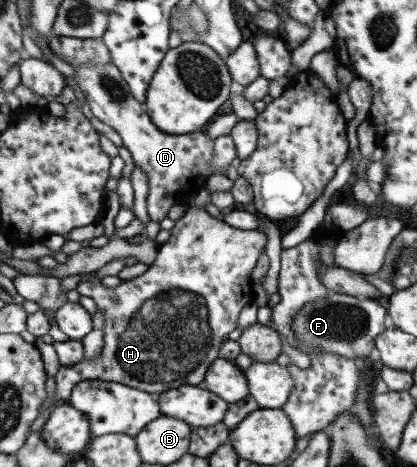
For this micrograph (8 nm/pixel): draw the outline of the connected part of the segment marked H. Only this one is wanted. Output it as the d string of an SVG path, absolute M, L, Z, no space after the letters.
M188 207L185 214L175 222L174 227L171 229L169 239L161 244L160 251L157 260L150 265L145 274L132 278L130 281L122 281L117 288L109 288L105 286L101 278L89 277L89 279L83 279L76 286L77 292L83 296L88 296L95 300L98 310L103 312L106 323L104 326L105 331L105 346L101 351L101 354L96 359L83 359L80 363L74 364L70 367L61 367L57 373L57 392L51 399L47 398L40 410L41 416L43 412L46 412L50 408L51 403L61 405L68 404L73 393L75 393L86 381L101 380L118 382L133 388L149 391L151 394L164 393L166 390L179 389L185 385L197 386L202 384L205 377L208 374L208 370L211 368L213 362L217 360L217 357L221 356L222 345L227 338L227 334L231 334L233 330L237 330L237 320L239 320L239 314L245 306L249 305L254 300L253 292L253 271L259 267L259 260L261 254L265 252L265 246L267 246L267 236L261 229L247 230L241 227L231 226L226 220L211 216L209 212L204 209L197 209L195 207Z

